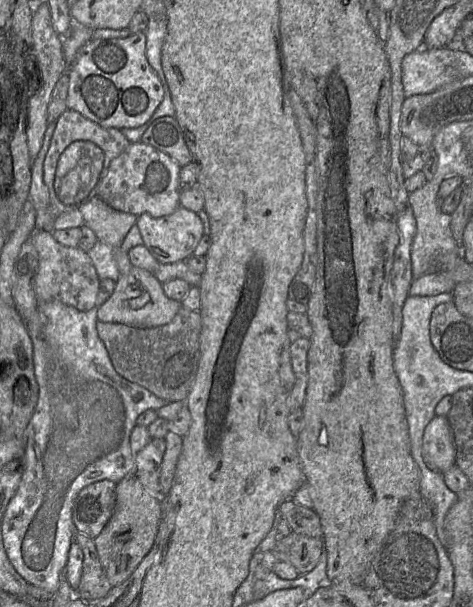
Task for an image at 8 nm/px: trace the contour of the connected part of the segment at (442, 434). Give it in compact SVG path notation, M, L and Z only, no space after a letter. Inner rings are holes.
M435 416L423 434L423 453L441 473L456 466L456 448L447 417Z

